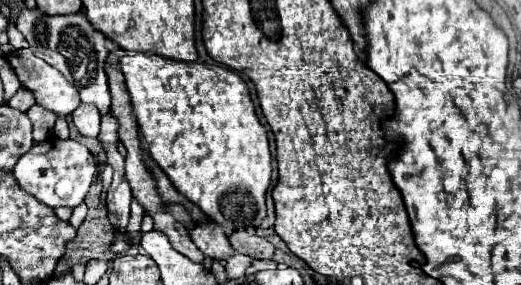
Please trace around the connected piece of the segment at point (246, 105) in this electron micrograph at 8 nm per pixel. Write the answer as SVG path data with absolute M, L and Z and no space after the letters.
M127 53L121 59L133 113L153 161L167 173L173 187L195 203L225 231L259 227L265 219L265 193L271 183L271 149L267 131L255 115L249 89L239 73L203 63L177 63L151 53Z

